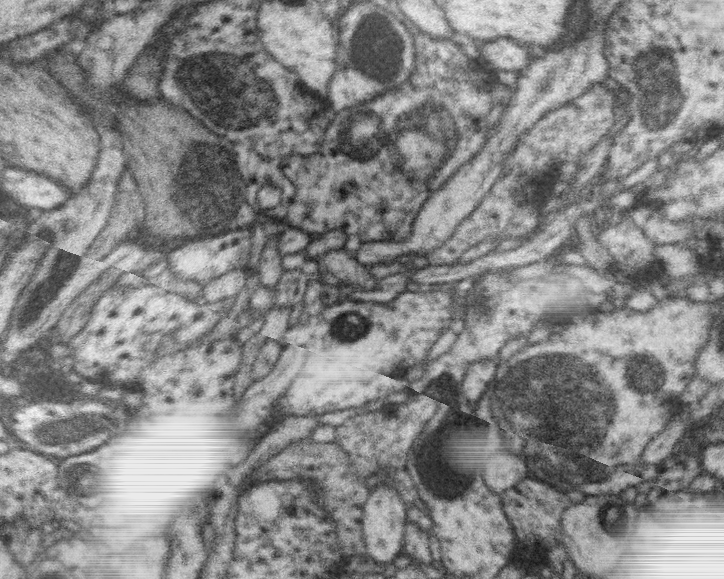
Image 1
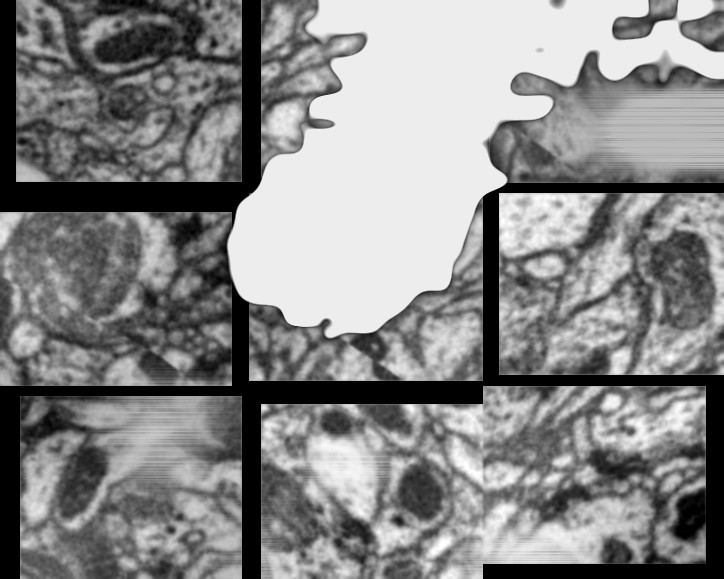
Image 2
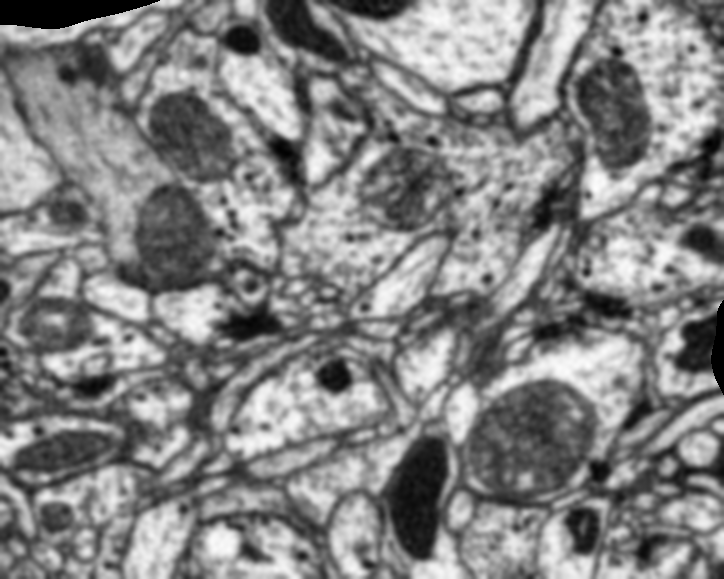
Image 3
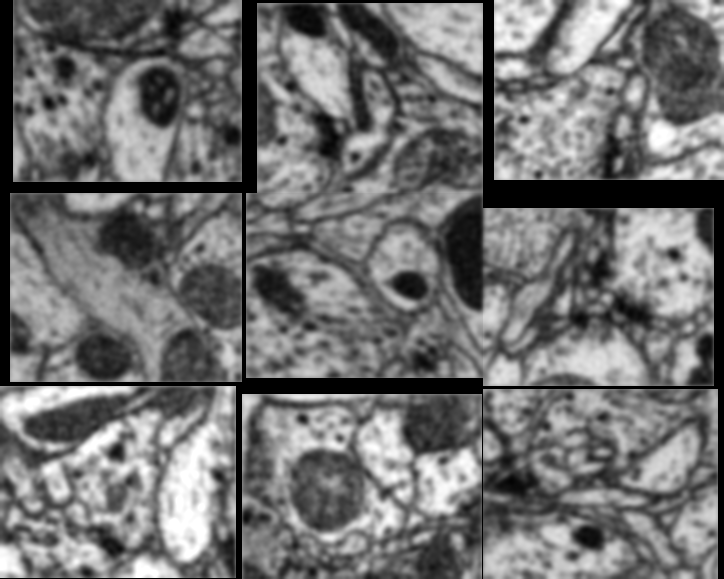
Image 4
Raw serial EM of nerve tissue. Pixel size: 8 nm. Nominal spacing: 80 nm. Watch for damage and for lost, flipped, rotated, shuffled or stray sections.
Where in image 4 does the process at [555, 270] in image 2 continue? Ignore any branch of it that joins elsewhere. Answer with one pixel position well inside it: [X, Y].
[506, 68]

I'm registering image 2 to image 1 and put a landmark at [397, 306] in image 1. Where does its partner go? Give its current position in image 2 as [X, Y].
[418, 328]

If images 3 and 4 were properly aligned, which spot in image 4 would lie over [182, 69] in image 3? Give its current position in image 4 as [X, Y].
[217, 241]

